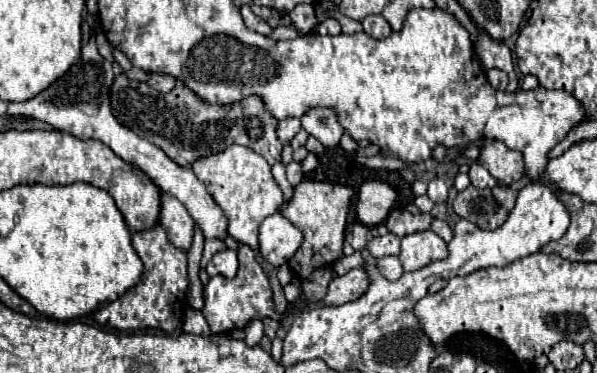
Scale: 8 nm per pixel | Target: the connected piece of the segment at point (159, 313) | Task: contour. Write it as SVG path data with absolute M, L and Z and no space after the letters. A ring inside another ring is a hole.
M155 226L145 232L133 234L133 246L137 254L141 256L145 264L143 282L135 288L131 288L123 298L99 308L93 312L93 320L101 324L103 328L115 328L115 330L157 330L171 334L181 326L183 320L183 306L185 306L185 292L189 286L187 278L187 254L183 250L177 250L165 230L161 226Z

